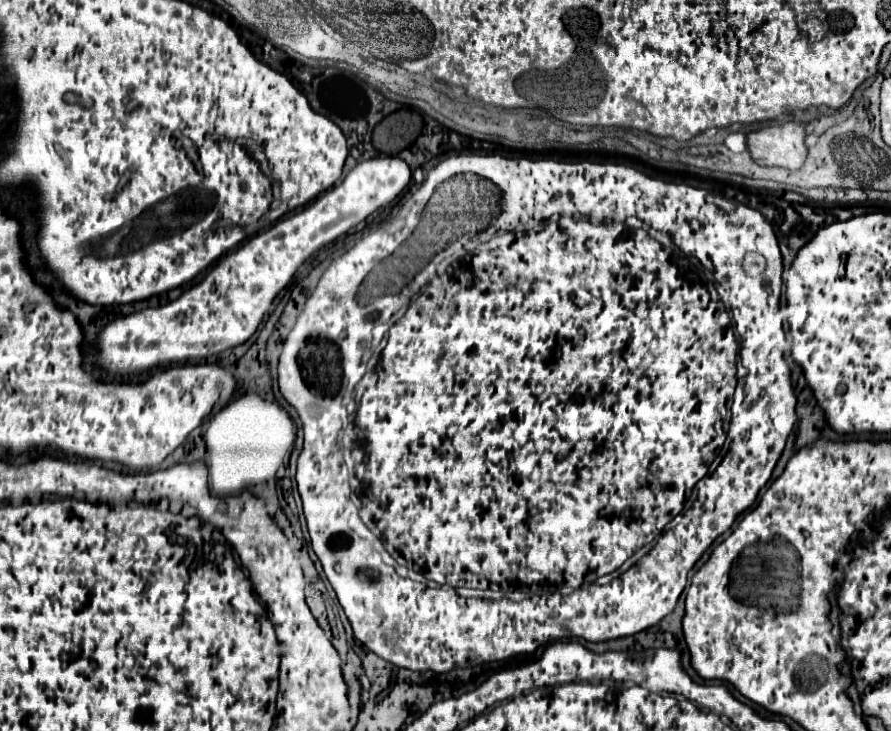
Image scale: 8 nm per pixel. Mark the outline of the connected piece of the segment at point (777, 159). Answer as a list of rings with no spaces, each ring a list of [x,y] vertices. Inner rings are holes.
[[[784,123],[748,133],[748,149],[758,165],[800,169],[808,157],[806,123]]]

